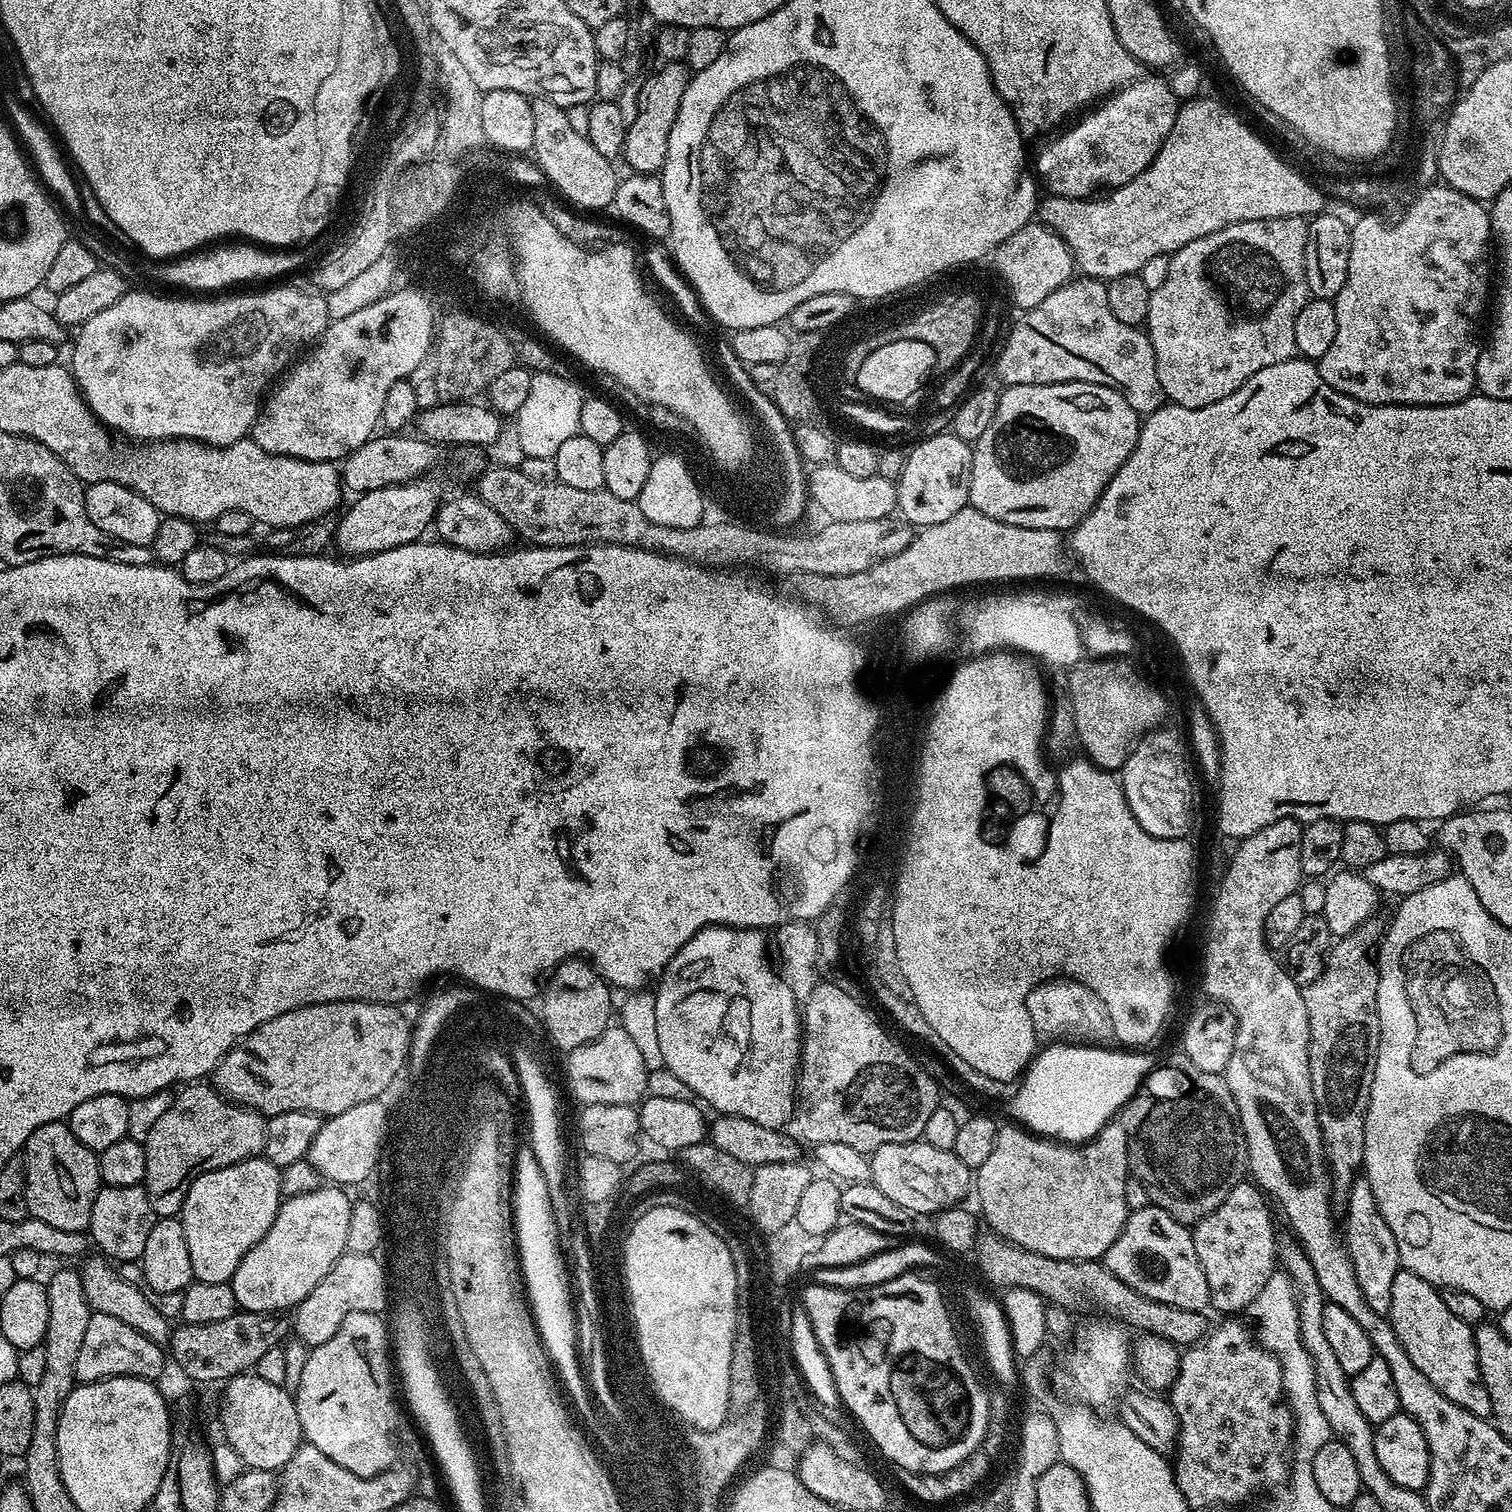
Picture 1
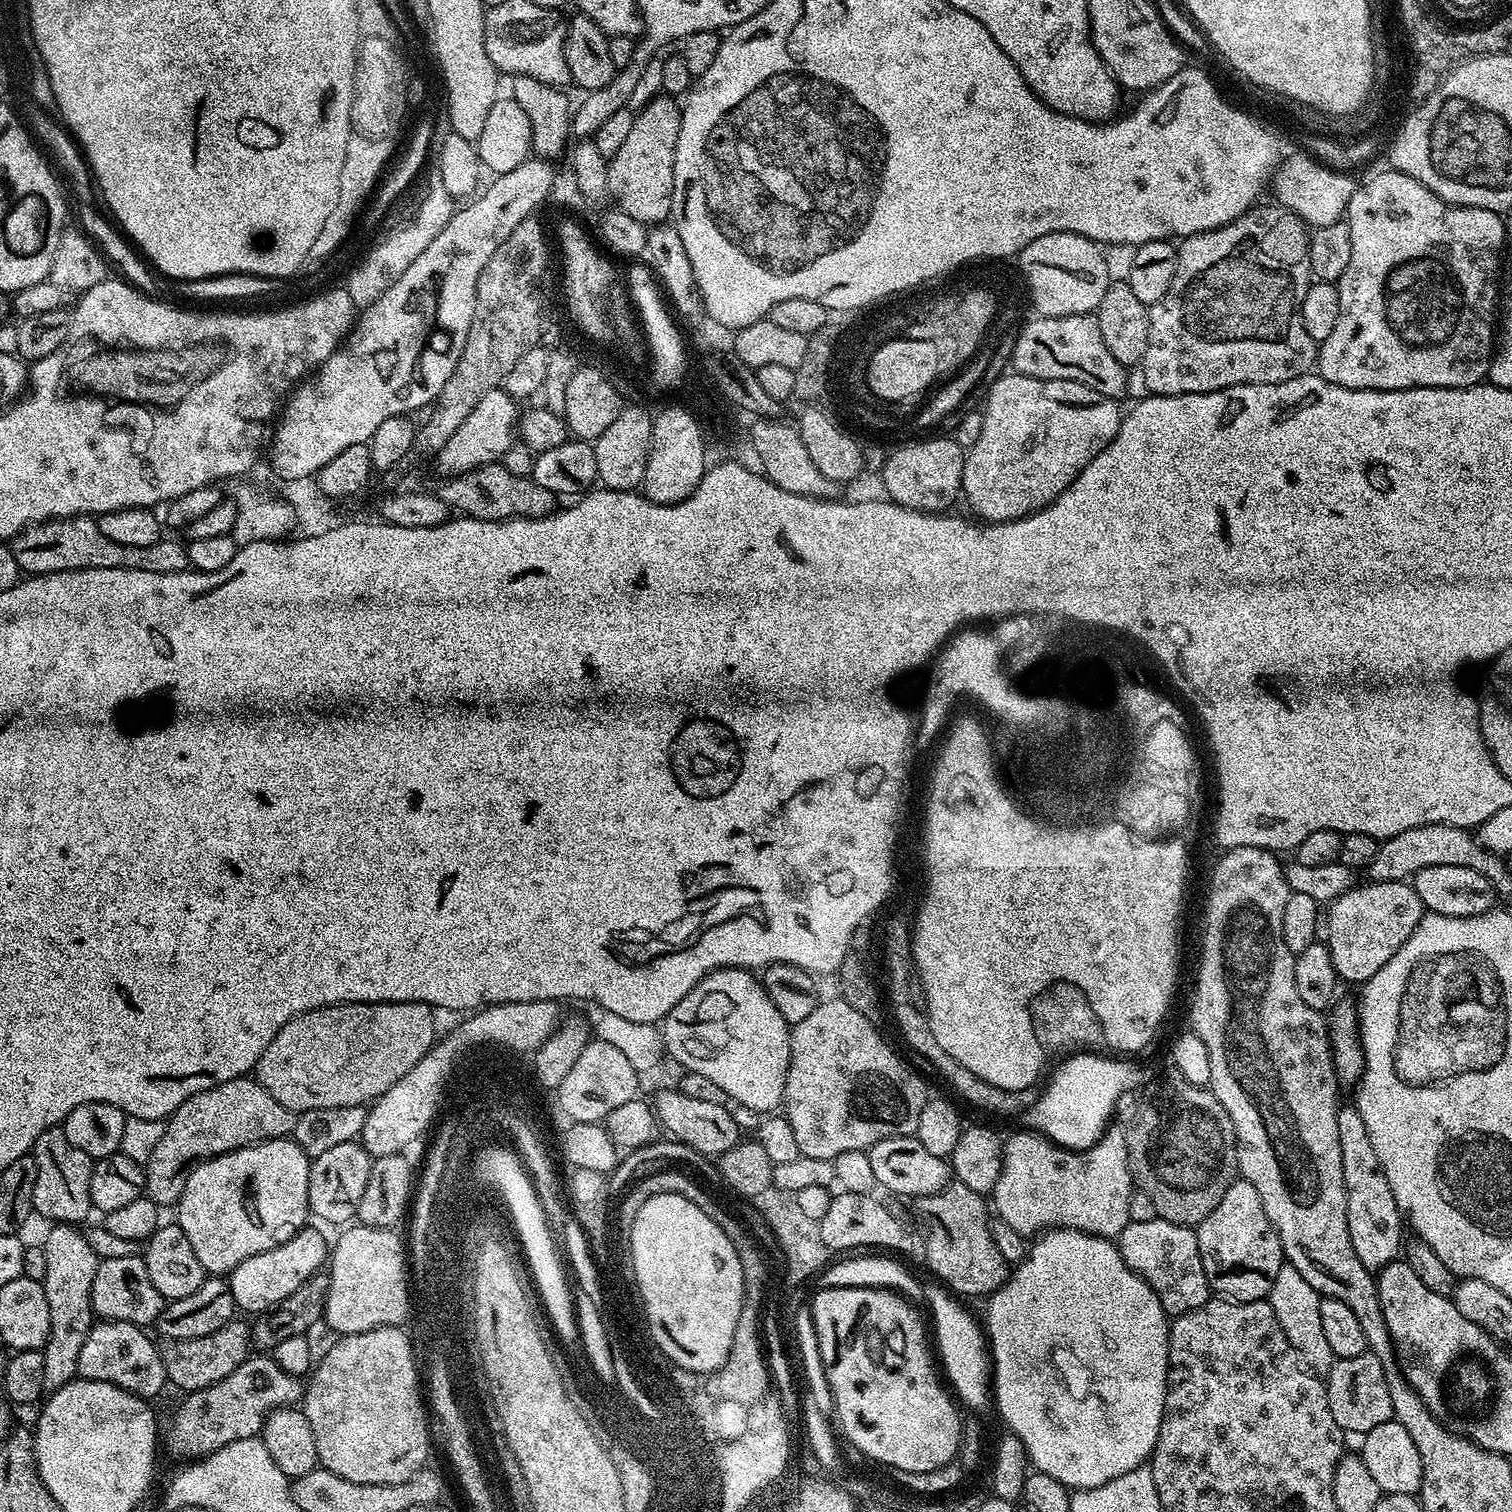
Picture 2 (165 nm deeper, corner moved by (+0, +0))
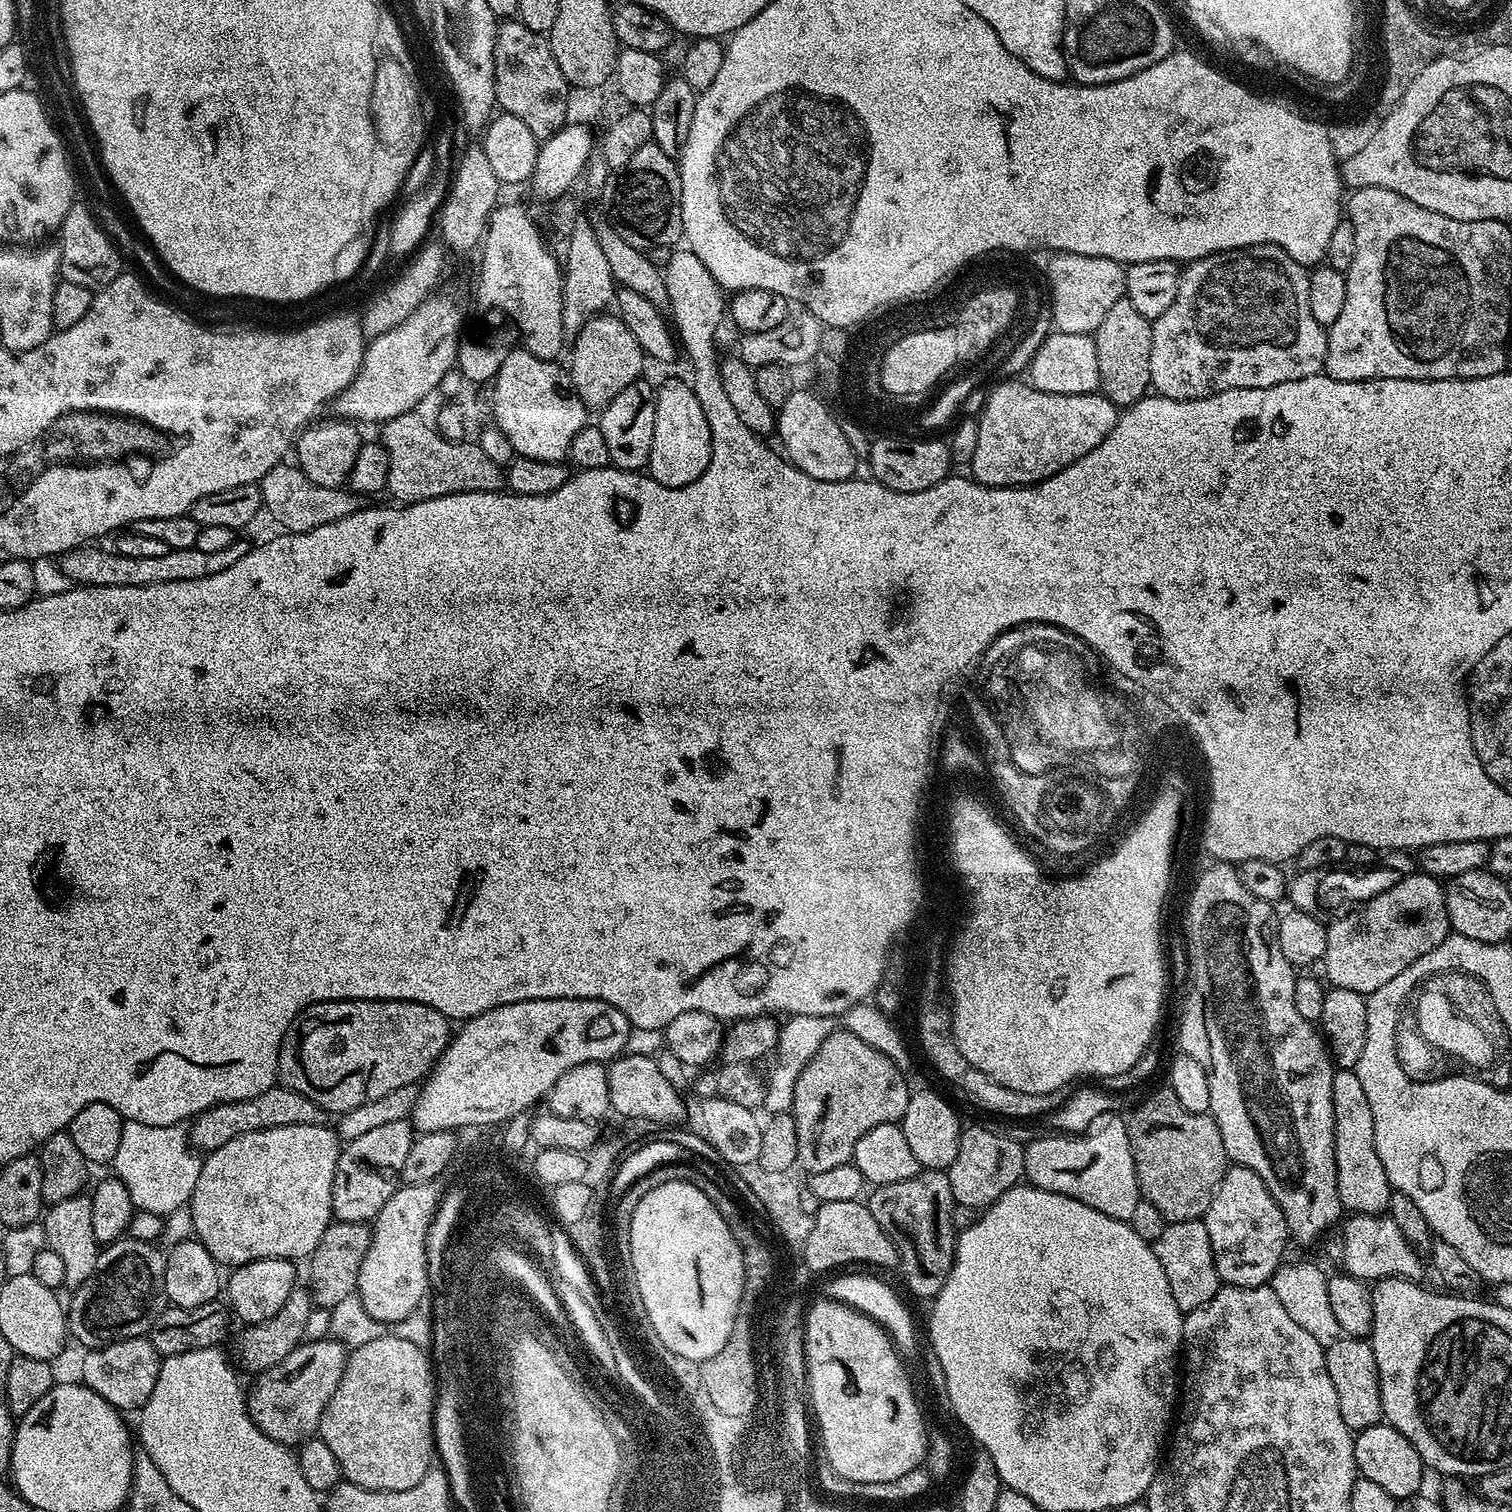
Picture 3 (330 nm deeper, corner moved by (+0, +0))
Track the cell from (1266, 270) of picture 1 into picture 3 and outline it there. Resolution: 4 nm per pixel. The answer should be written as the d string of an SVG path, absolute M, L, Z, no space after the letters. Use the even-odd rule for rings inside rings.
M1259 244L1249 248L1235 248L1229 252L1215 252L1206 258L1191 261L1179 273L1177 297L1164 314L1152 321L1152 341L1150 342L1150 378L1151 387L1159 395L1171 400L1204 400L1226 390L1239 388L1265 388L1278 386L1282 382L1294 382L1302 378L1318 376L1324 372L1324 355L1328 349L1328 333L1325 325L1314 322L1310 314L1310 286L1308 285L1309 269L1299 264L1286 250L1276 244Z

